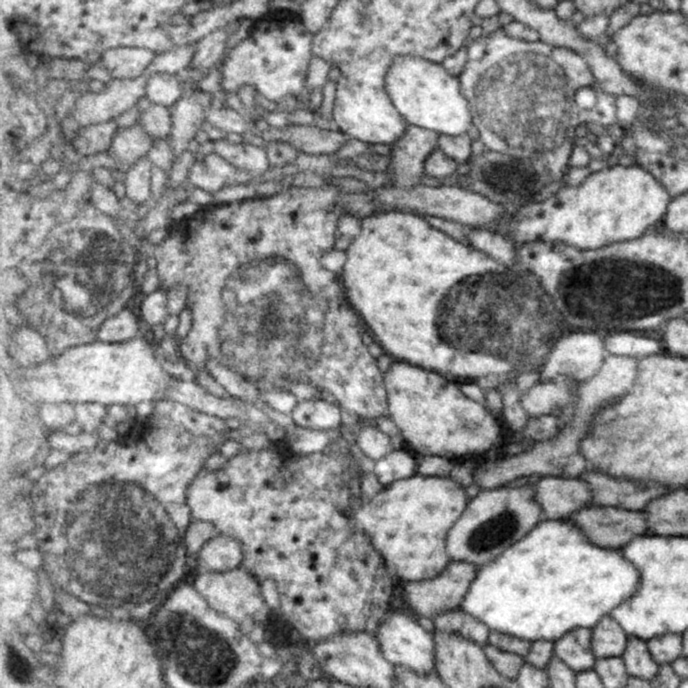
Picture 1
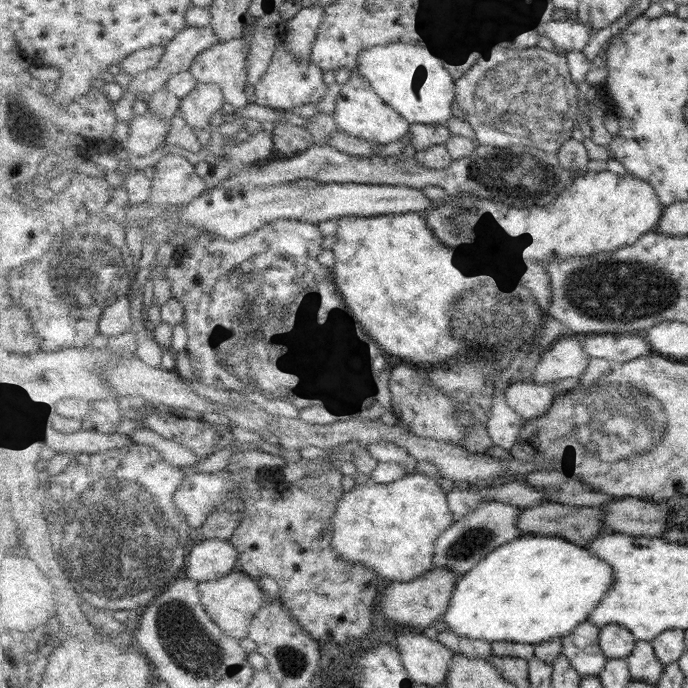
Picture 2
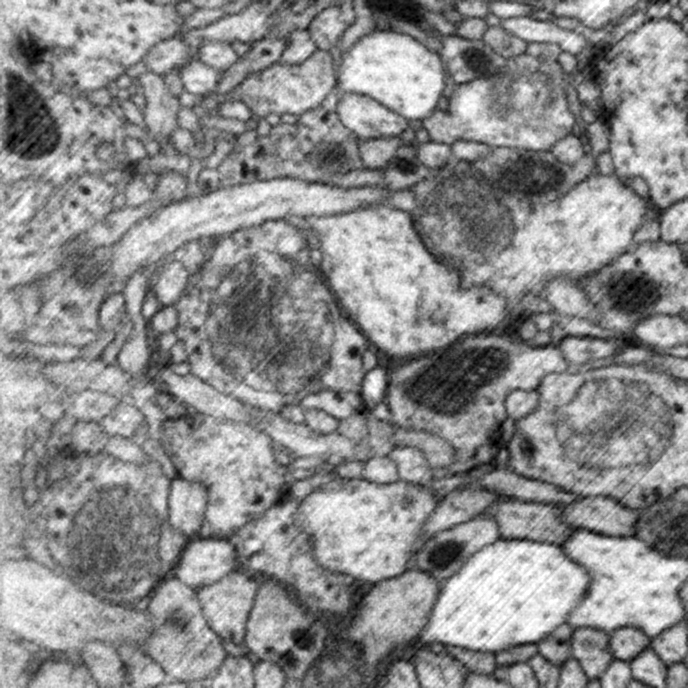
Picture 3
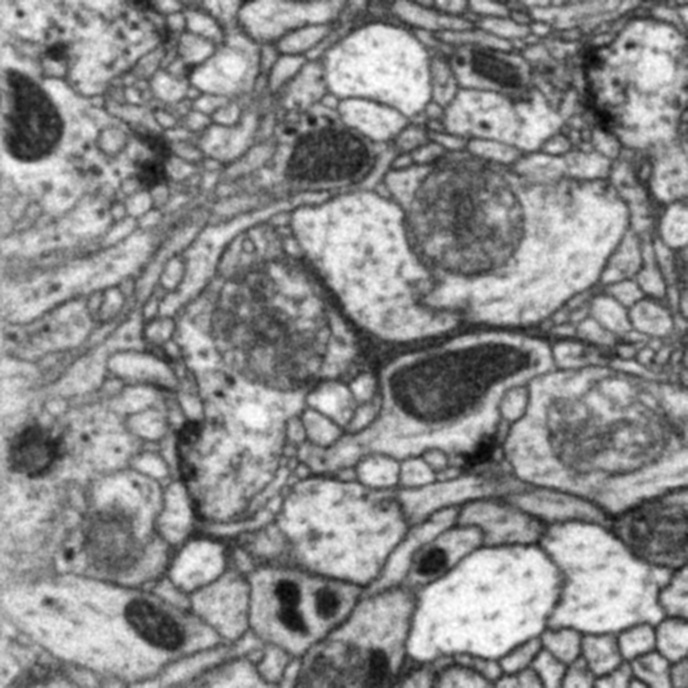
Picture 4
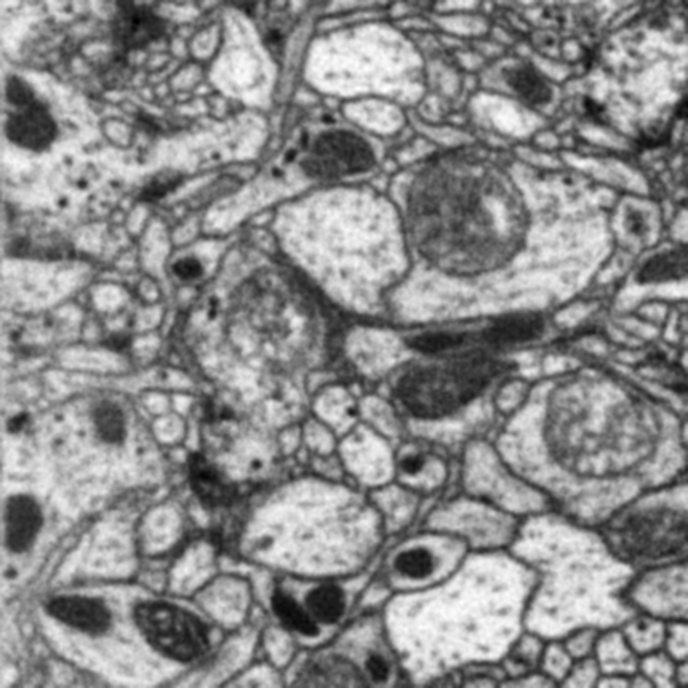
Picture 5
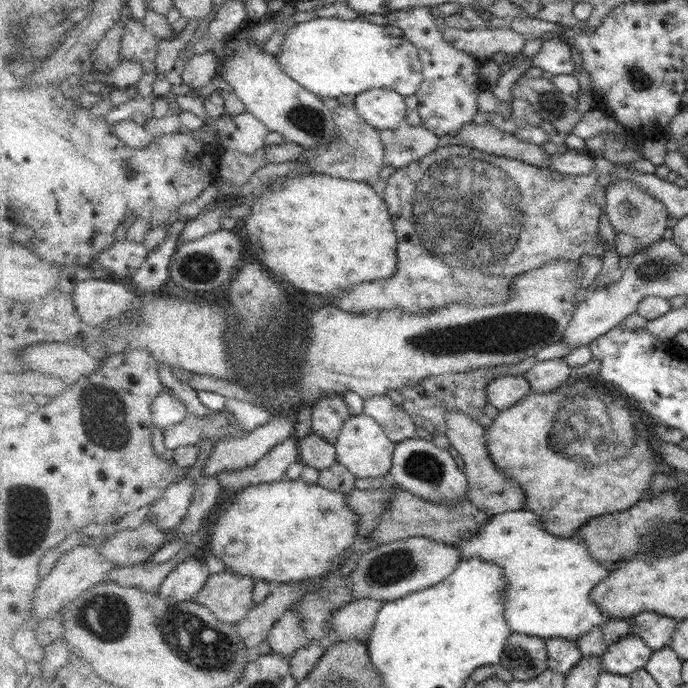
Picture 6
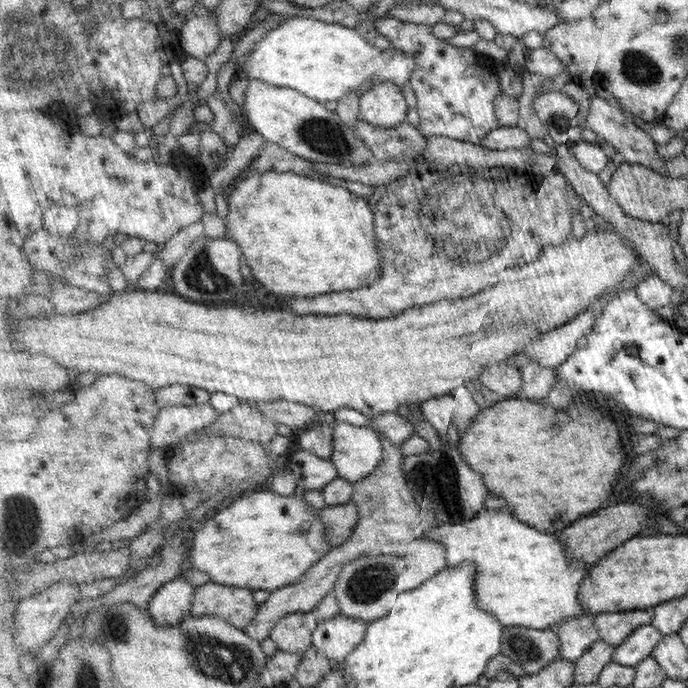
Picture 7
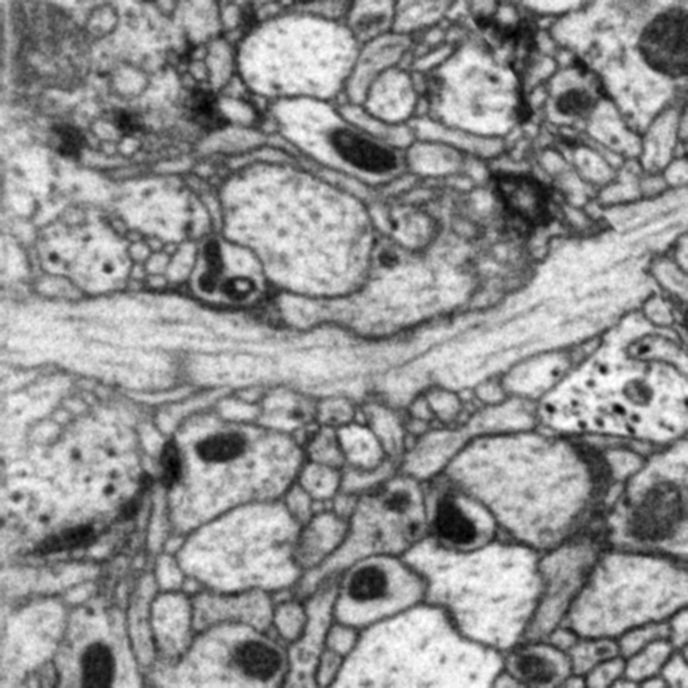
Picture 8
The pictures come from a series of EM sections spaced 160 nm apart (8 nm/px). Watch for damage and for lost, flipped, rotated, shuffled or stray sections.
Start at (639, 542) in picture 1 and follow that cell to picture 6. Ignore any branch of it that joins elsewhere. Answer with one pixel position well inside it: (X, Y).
(551, 579)

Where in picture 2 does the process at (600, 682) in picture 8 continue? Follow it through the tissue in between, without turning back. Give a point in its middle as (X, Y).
(566, 682)

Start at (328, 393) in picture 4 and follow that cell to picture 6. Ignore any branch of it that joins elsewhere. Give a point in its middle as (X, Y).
(329, 414)

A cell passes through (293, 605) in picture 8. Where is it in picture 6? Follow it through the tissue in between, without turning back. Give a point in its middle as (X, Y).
(287, 637)

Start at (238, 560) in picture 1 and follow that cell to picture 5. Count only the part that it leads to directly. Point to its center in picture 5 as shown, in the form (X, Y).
(197, 566)

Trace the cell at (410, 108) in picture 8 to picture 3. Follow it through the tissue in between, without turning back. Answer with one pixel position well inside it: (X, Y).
(368, 119)

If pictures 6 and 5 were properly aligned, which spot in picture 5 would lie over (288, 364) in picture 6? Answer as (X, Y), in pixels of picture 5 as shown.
(288, 364)

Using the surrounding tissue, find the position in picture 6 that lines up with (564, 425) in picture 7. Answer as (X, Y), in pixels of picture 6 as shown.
(561, 434)

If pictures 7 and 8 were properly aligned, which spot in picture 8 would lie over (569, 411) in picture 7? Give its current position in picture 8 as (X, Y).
(572, 430)

